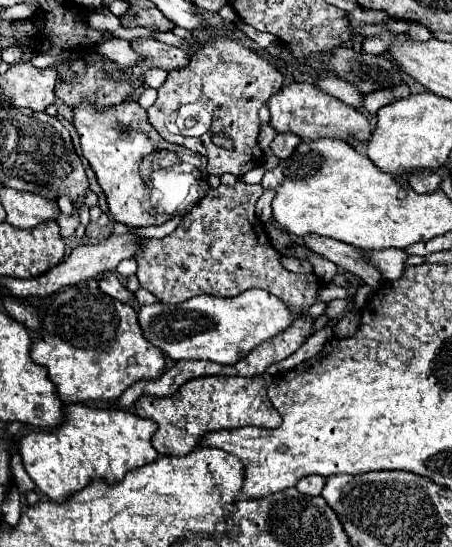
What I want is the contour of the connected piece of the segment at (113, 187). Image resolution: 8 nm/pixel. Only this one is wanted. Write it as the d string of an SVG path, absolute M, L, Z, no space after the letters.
M123 101L107 109L95 107L95 103L81 103L73 109L73 125L81 137L81 149L89 165L93 167L101 189L107 195L107 205L115 221L129 227L161 225L171 215L155 215L155 211L141 211L143 179L139 177L139 163L151 151L163 149L163 137L151 127L147 111L137 101Z

